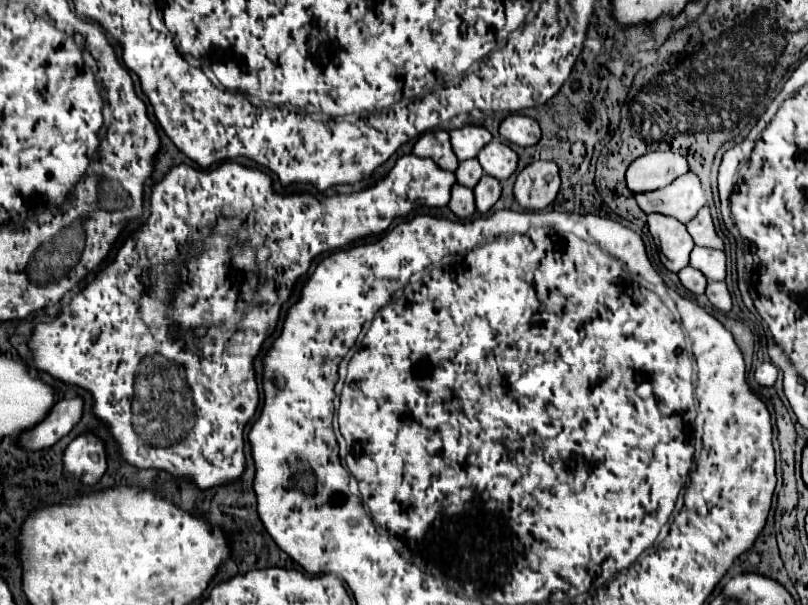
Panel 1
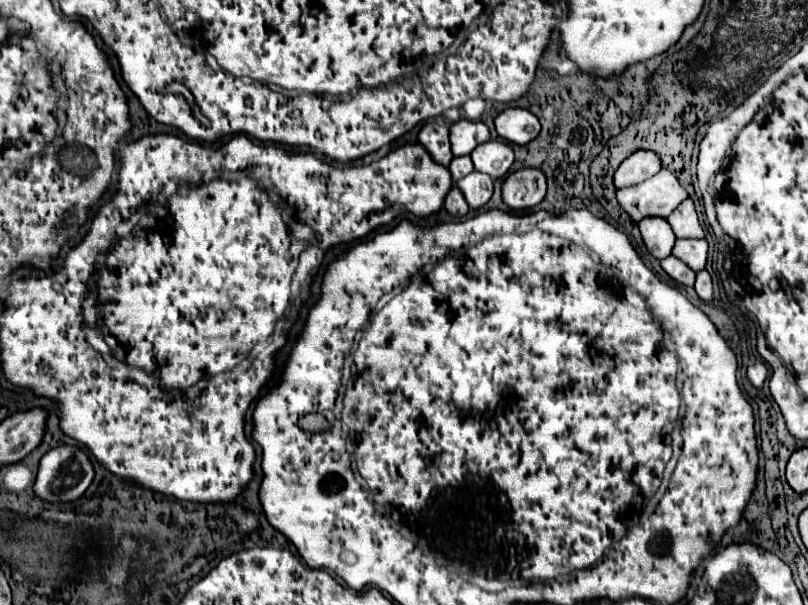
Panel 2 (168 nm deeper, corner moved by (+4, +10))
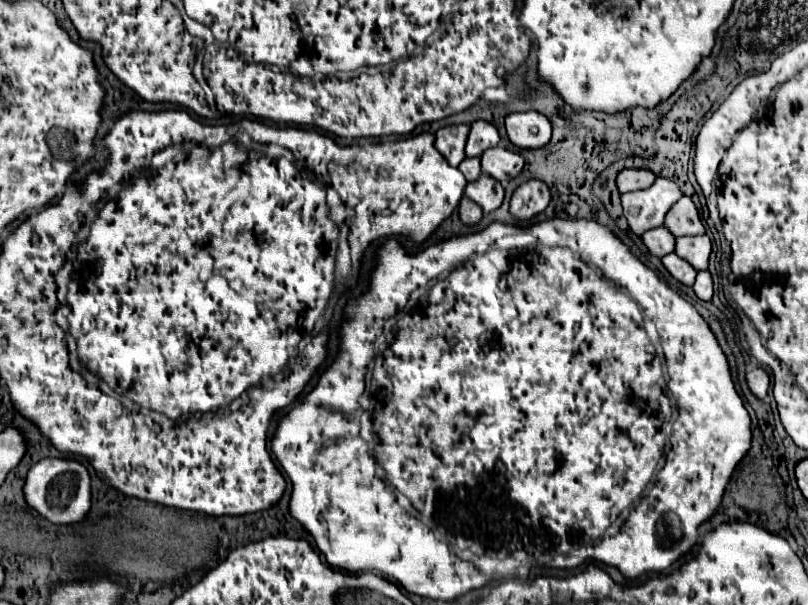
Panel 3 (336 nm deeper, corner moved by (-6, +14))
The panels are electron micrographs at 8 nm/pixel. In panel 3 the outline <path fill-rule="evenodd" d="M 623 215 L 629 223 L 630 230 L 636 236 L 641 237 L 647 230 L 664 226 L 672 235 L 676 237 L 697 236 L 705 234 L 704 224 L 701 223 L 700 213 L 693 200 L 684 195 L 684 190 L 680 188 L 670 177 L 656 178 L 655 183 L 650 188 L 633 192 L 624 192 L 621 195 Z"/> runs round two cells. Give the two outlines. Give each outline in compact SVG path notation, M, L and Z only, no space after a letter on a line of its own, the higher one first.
M658 176L650 188L624 192L620 200L630 230L641 237L647 230L664 226L667 213L683 196L684 190L673 179Z
M684 195L667 213L664 227L676 237L697 236L706 232L701 221L697 206L688 195Z

